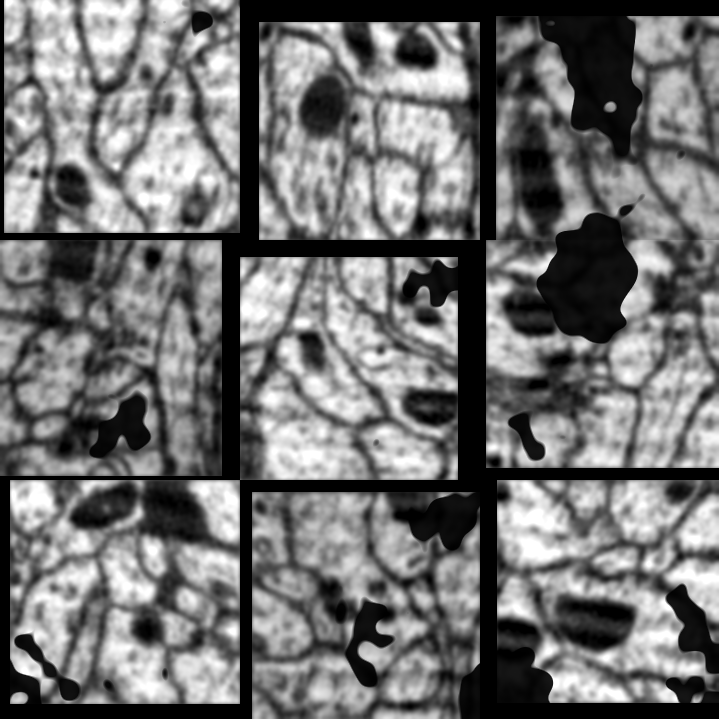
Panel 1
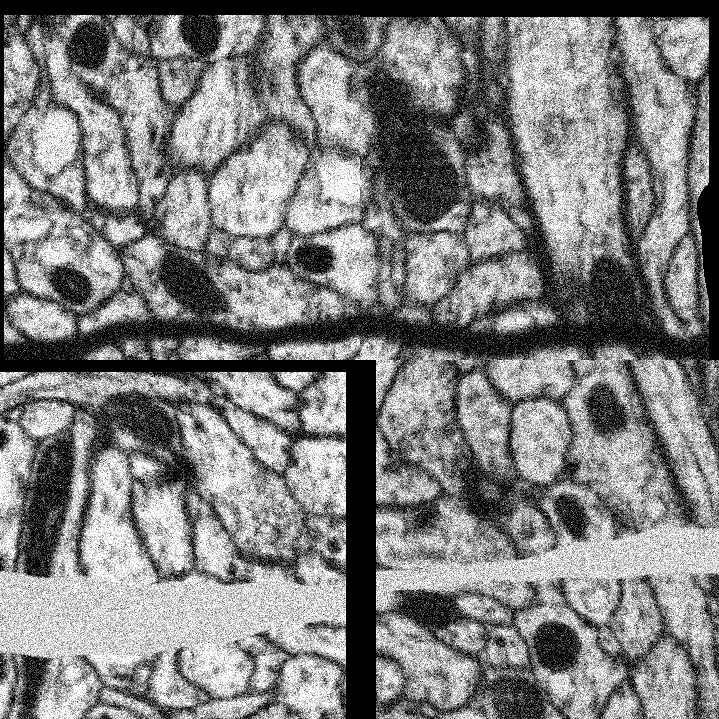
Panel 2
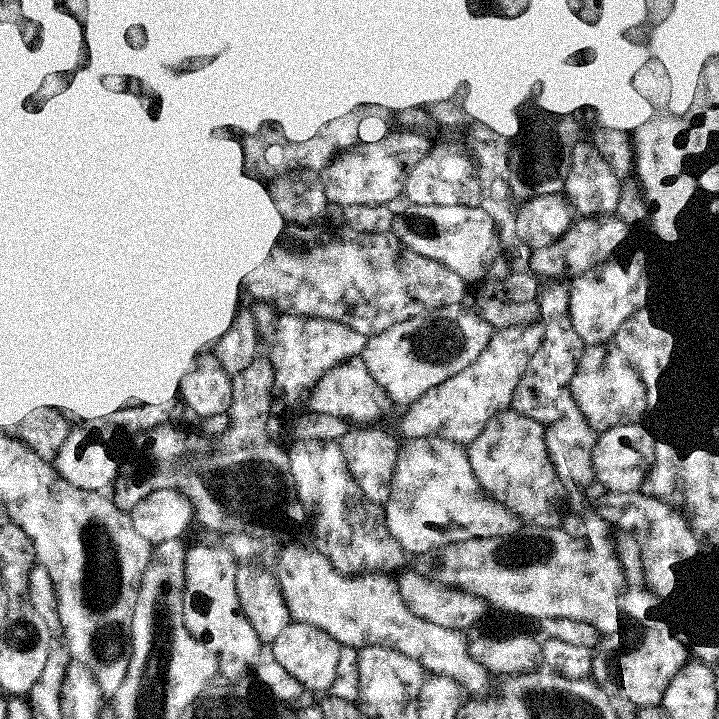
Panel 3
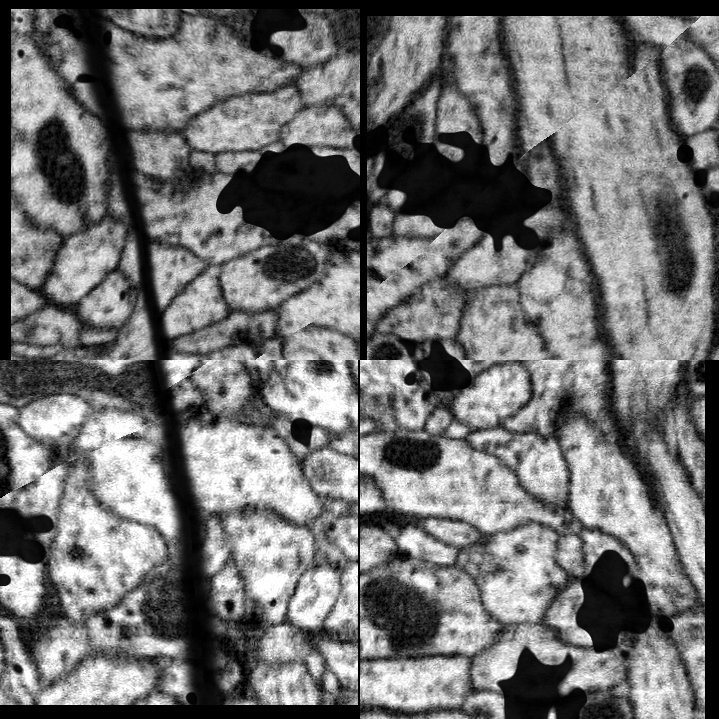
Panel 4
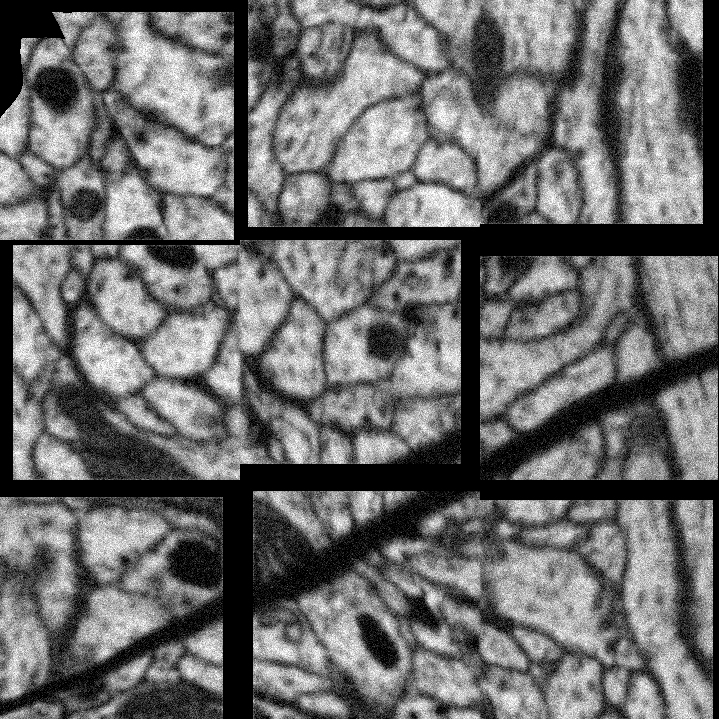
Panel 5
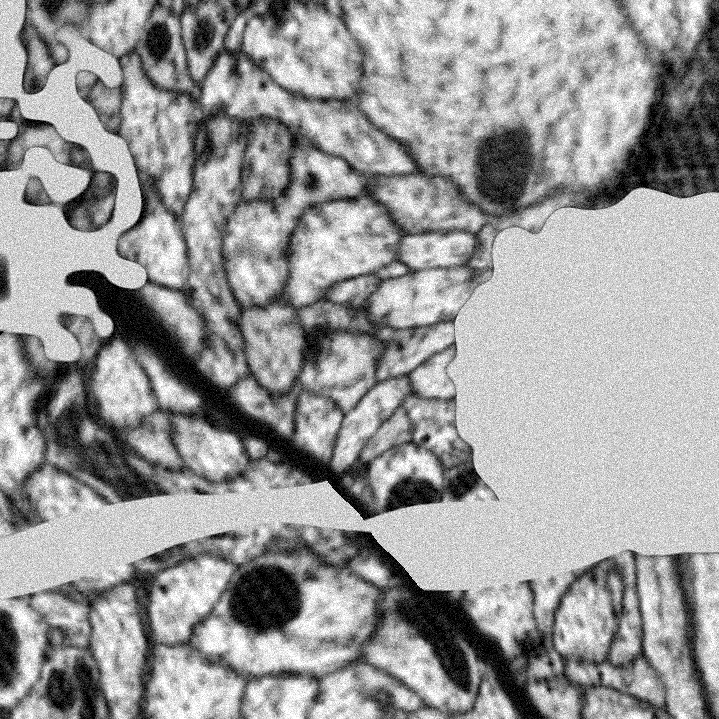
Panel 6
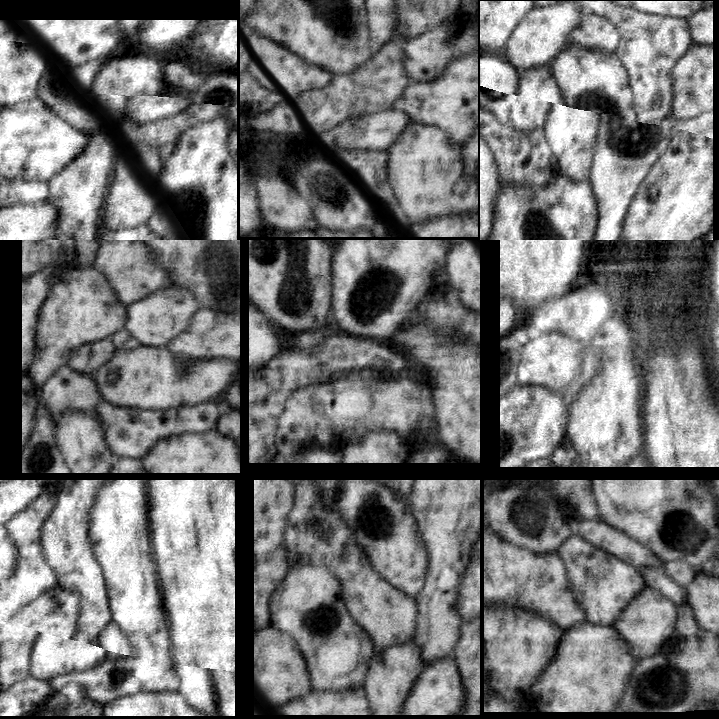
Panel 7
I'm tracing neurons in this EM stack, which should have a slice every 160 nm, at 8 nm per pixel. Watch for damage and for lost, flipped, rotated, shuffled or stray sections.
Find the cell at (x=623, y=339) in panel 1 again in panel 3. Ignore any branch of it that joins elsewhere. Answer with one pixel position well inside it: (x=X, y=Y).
(x=166, y=514)

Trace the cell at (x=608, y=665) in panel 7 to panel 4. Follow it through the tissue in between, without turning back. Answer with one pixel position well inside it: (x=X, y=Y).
(x=504, y=666)

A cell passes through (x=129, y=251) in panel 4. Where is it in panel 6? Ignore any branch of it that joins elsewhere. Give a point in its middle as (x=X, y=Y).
(x=220, y=150)

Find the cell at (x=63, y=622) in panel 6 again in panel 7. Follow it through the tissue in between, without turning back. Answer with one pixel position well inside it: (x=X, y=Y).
(x=12, y=192)

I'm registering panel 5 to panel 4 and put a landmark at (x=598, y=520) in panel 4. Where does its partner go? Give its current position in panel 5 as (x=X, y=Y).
(x=646, y=642)

